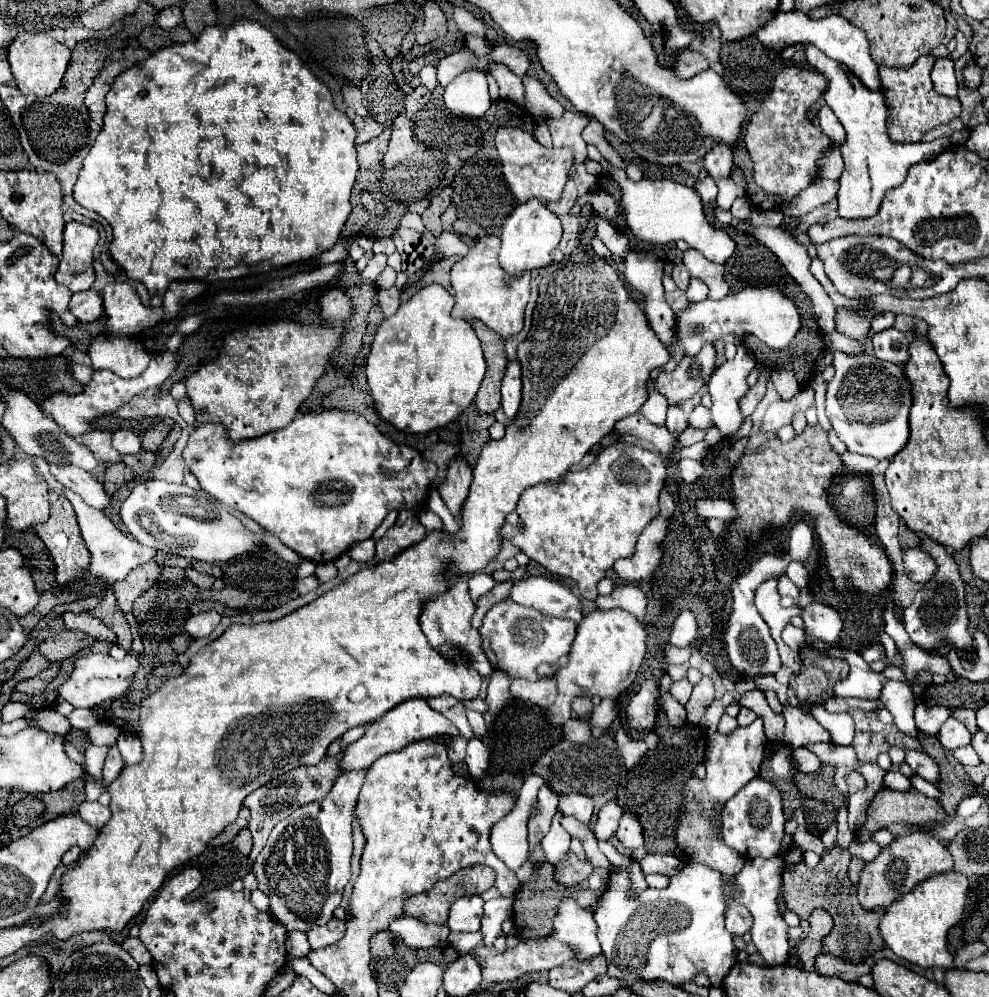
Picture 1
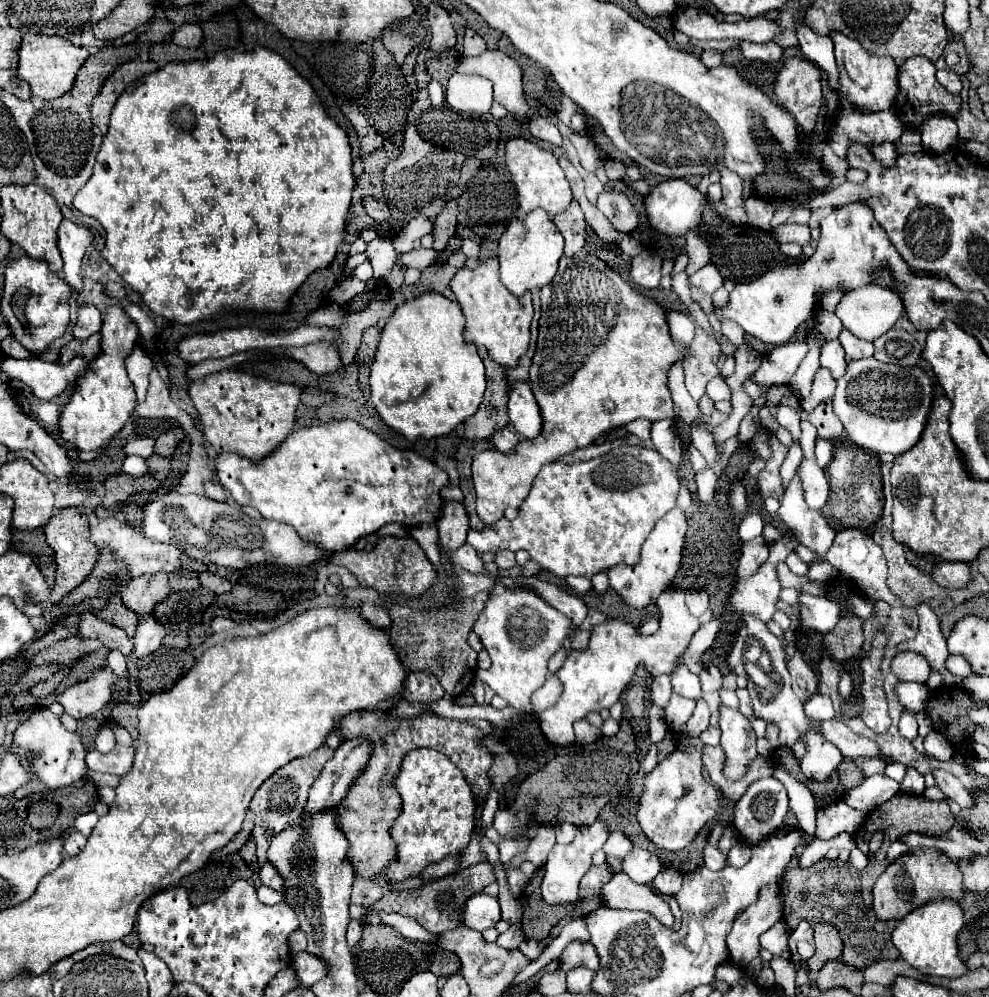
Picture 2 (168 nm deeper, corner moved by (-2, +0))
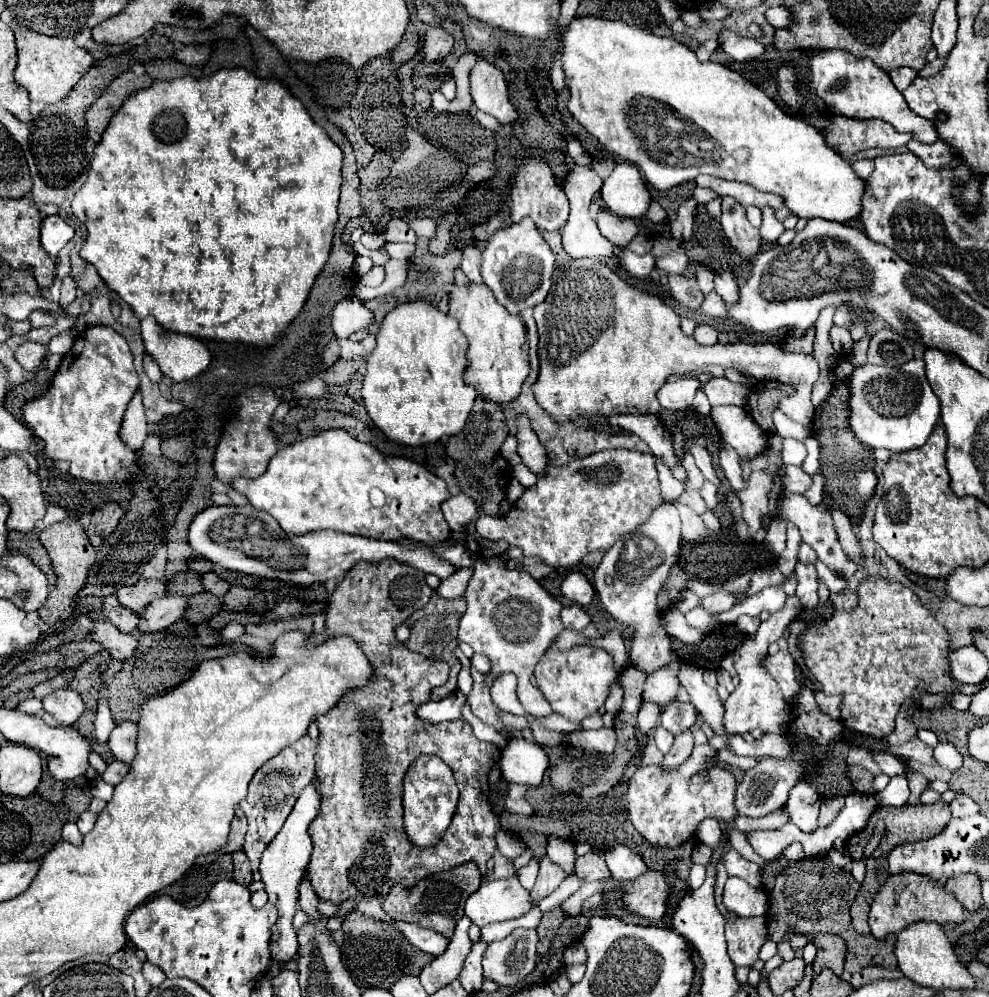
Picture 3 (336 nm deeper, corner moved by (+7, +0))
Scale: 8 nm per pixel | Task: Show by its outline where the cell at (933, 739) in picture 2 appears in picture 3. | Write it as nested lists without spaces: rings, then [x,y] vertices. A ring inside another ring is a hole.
[[[938,744],[934,748],[934,760],[948,770],[958,770],[962,766],[962,754],[952,744]]]

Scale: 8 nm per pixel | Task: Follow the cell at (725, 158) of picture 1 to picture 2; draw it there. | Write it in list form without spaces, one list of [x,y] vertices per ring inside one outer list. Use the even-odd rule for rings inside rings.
[[[721,168],[719,170],[719,174],[721,174],[721,180],[719,180],[719,184],[721,184],[721,188],[723,188],[723,200],[727,202],[727,206],[743,206],[743,184],[741,184],[741,178],[735,174],[735,172],[731,172],[729,168]]]

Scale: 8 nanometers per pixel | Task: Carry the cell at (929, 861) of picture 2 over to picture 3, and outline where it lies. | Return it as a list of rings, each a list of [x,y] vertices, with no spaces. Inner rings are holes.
[[[912,874],[890,876],[890,880],[884,884],[884,890],[878,892],[870,908],[870,930],[876,940],[886,940],[888,934],[898,934],[914,922],[936,922],[944,926],[950,922],[962,924],[964,920],[964,908],[958,904],[958,900],[952,900],[952,896],[948,896],[940,884],[932,884],[930,880],[924,880],[924,876]]]

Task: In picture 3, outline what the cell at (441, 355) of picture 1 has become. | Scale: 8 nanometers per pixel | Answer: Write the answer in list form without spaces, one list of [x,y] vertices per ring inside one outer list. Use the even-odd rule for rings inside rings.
[[[422,300],[396,306],[380,324],[376,336],[376,348],[366,360],[366,376],[362,384],[362,398],[370,420],[394,442],[404,446],[422,446],[438,442],[442,436],[458,434],[476,400],[476,390],[464,384],[464,372],[468,368],[468,340],[460,332],[456,318],[442,314],[438,308],[424,304]]]

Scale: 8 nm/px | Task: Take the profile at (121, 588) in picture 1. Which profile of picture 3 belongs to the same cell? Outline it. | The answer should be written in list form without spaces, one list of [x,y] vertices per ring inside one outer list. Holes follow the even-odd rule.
[[[140,580],[134,586],[122,586],[116,592],[116,598],[122,606],[142,614],[144,608],[152,602],[152,598],[162,598],[166,594],[166,584],[162,580]]]

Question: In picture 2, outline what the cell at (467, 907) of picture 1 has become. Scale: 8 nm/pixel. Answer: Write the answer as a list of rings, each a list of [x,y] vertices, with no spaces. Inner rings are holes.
[[[481,892],[467,900],[463,912],[463,922],[467,928],[483,932],[487,928],[493,928],[499,920],[501,920],[501,910],[497,898]]]

